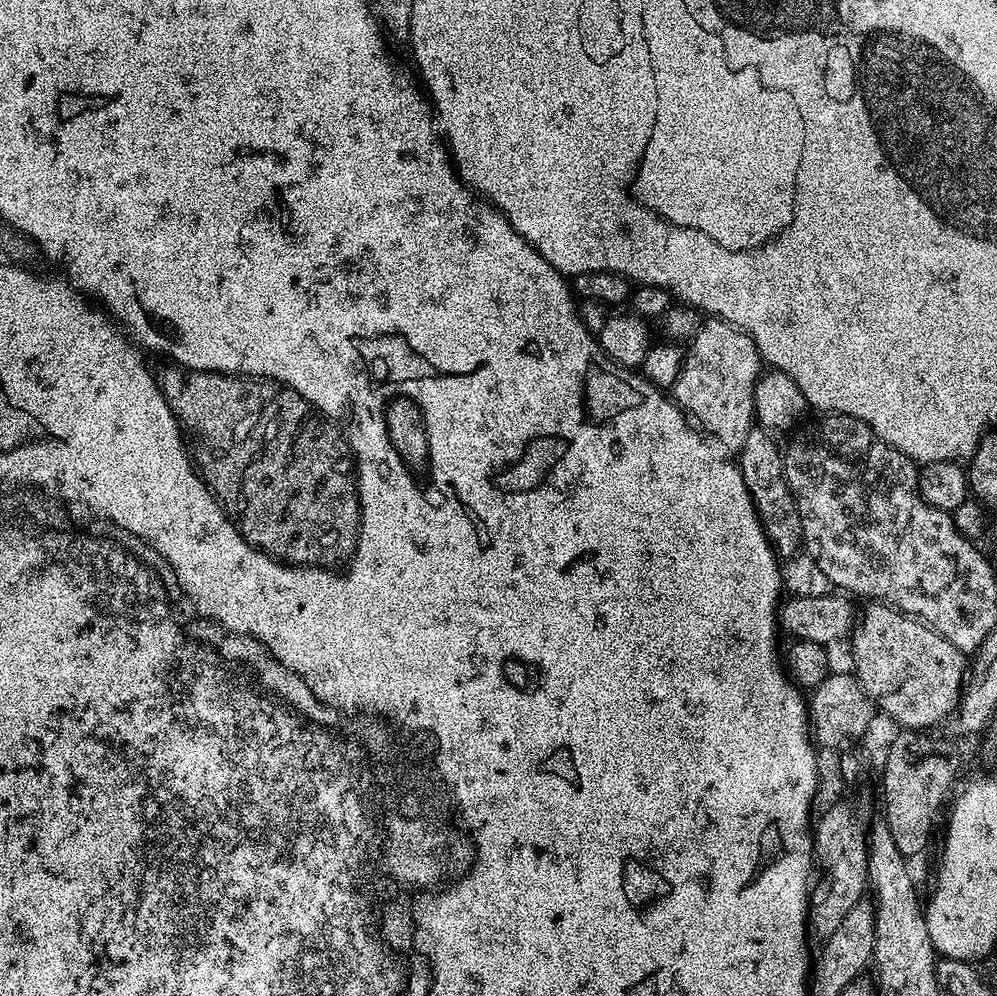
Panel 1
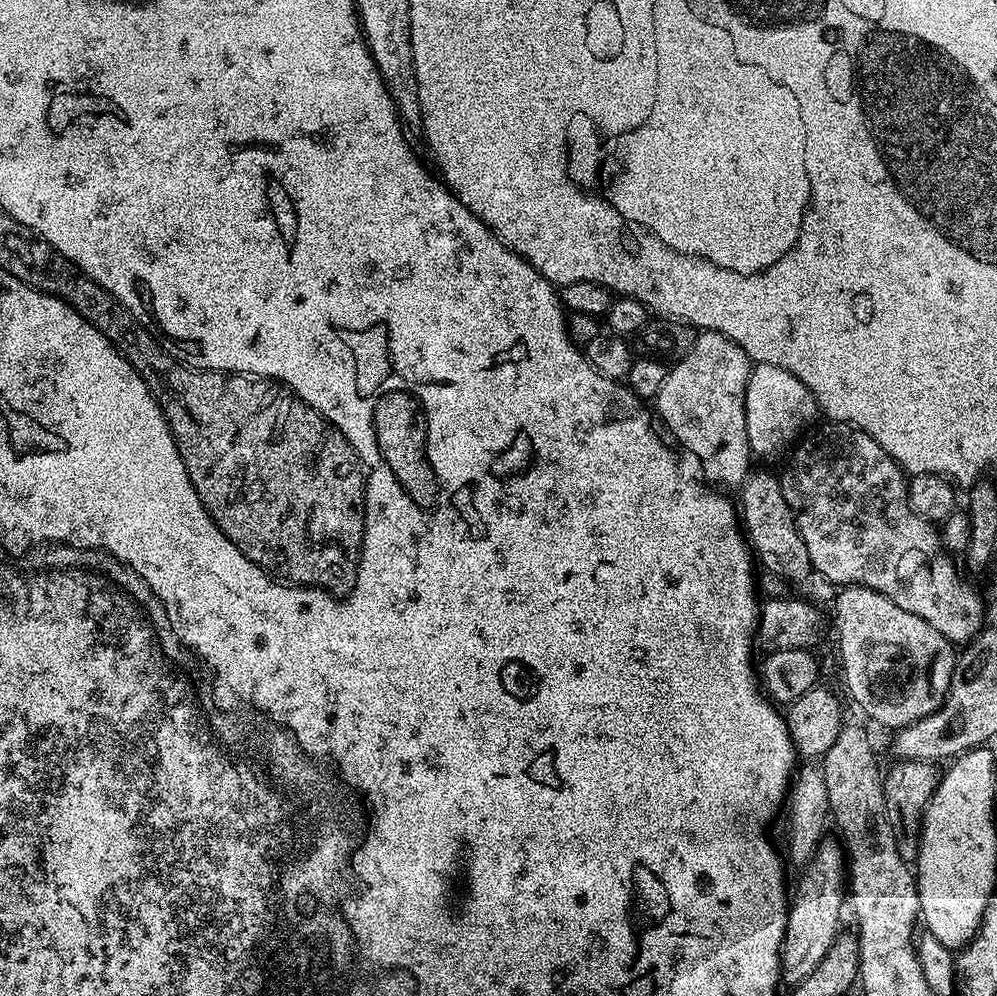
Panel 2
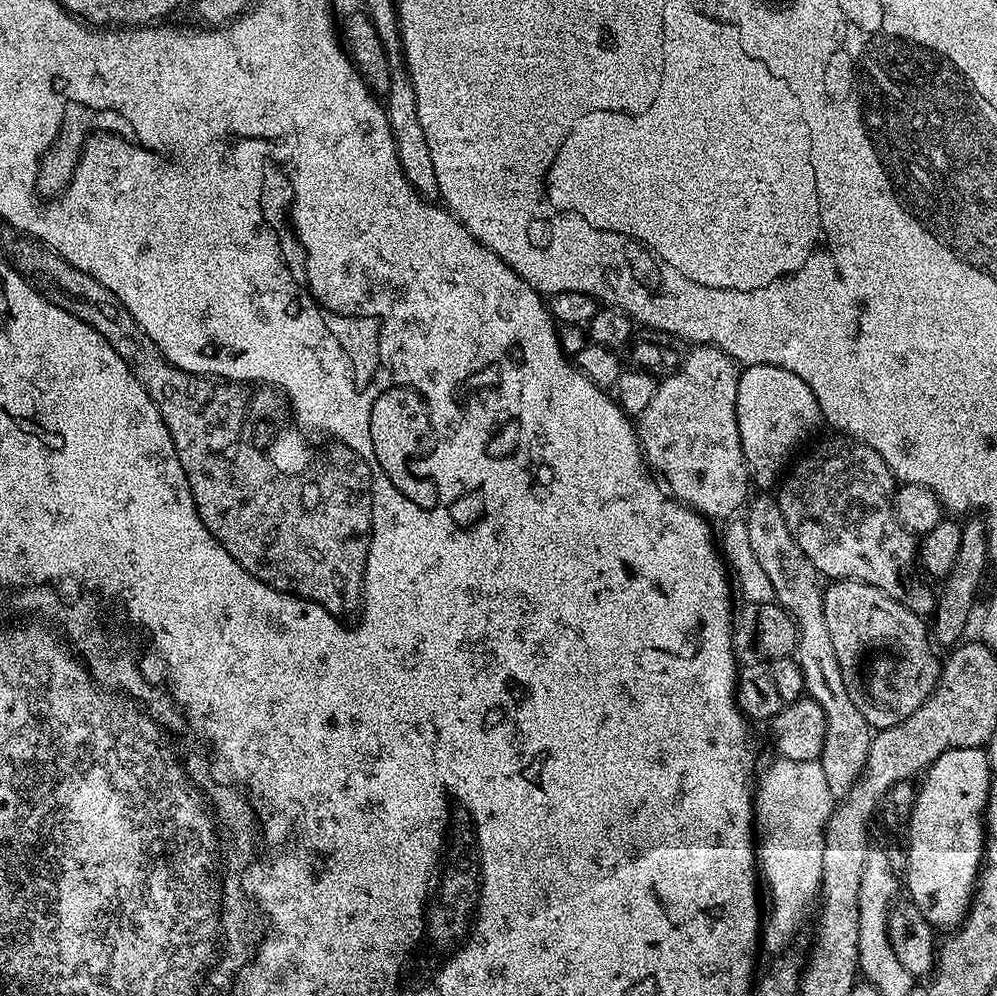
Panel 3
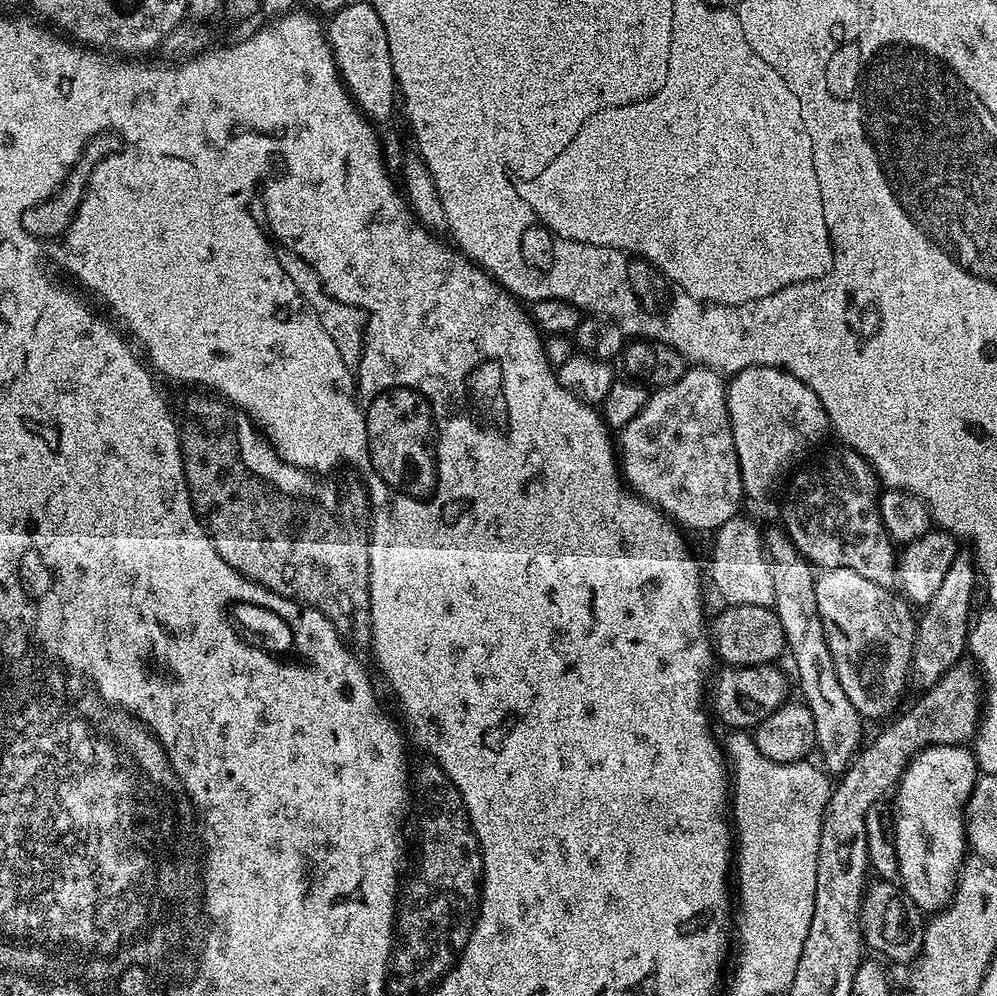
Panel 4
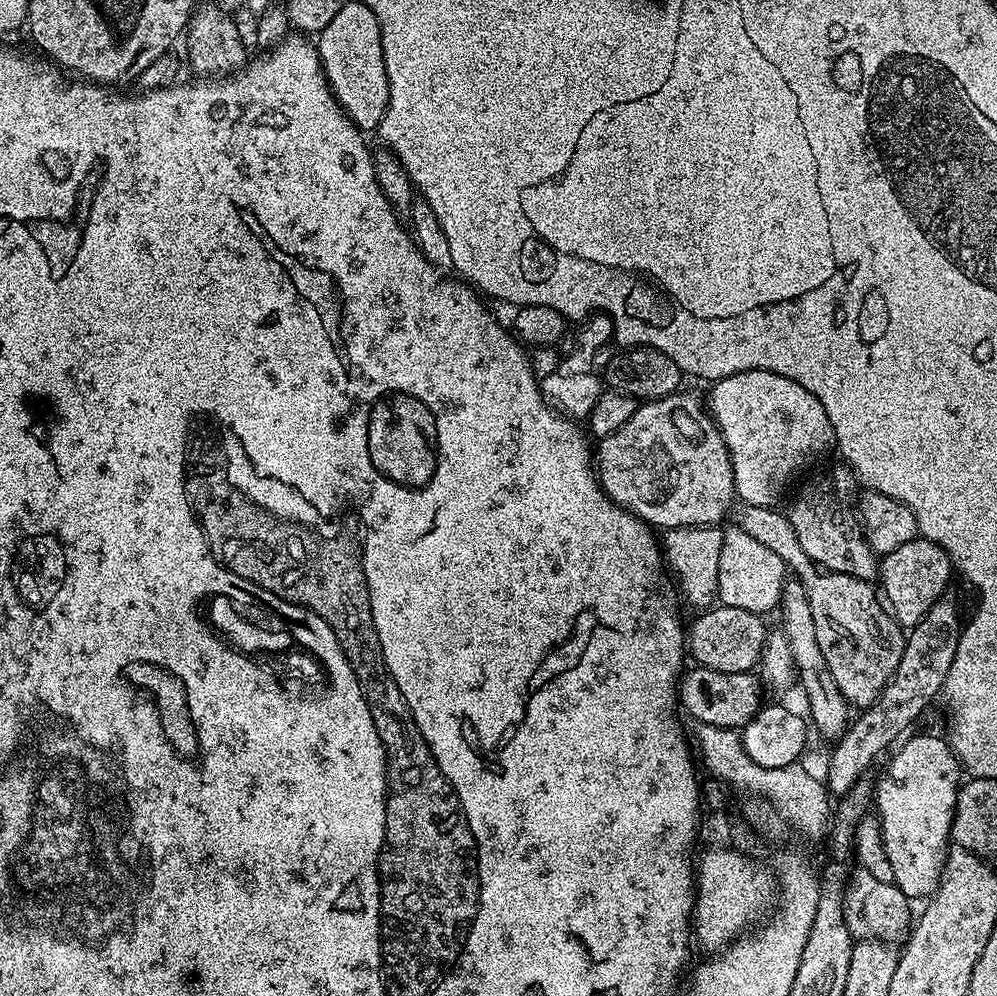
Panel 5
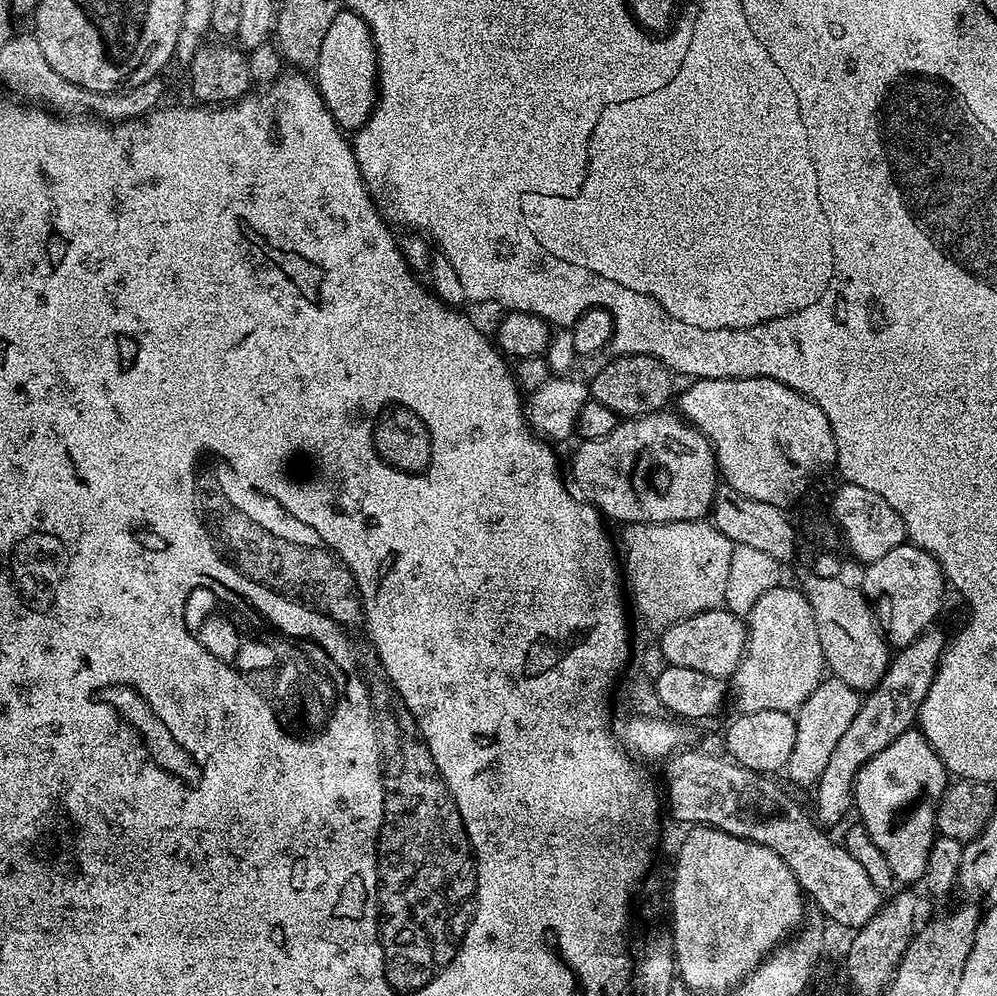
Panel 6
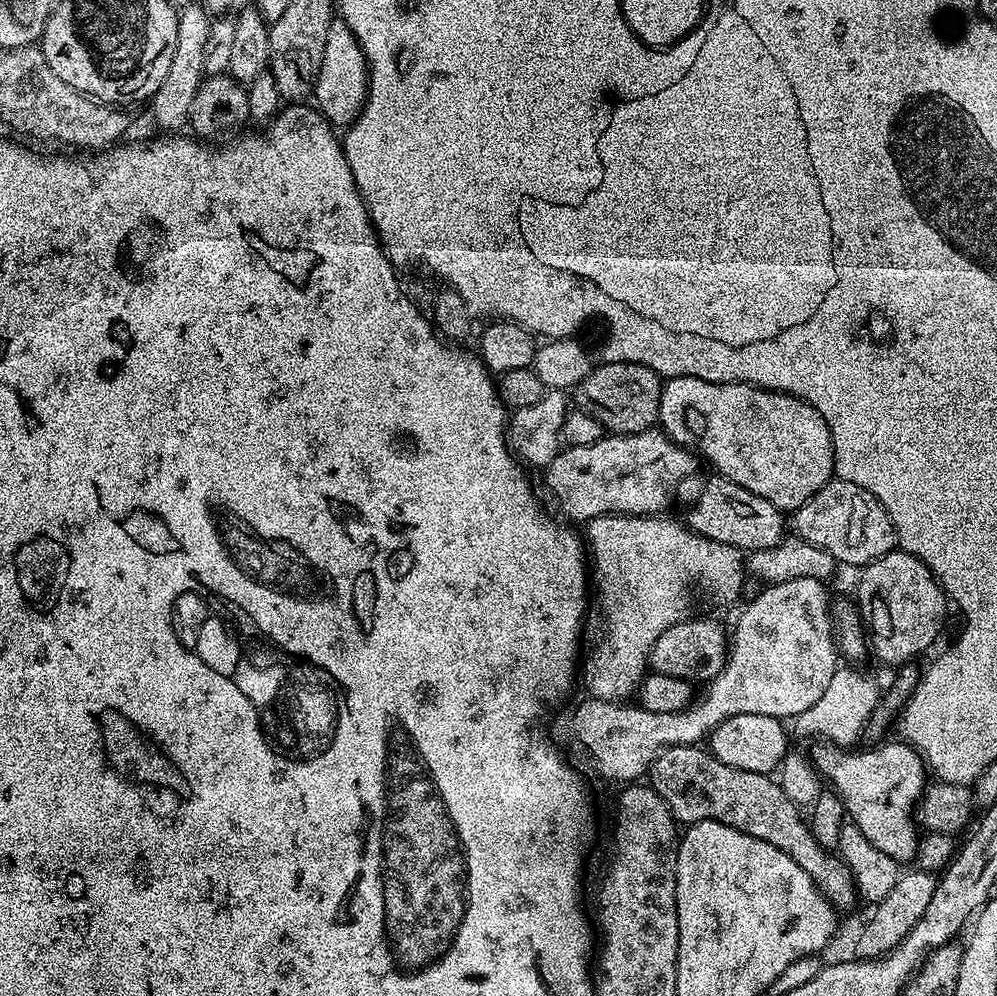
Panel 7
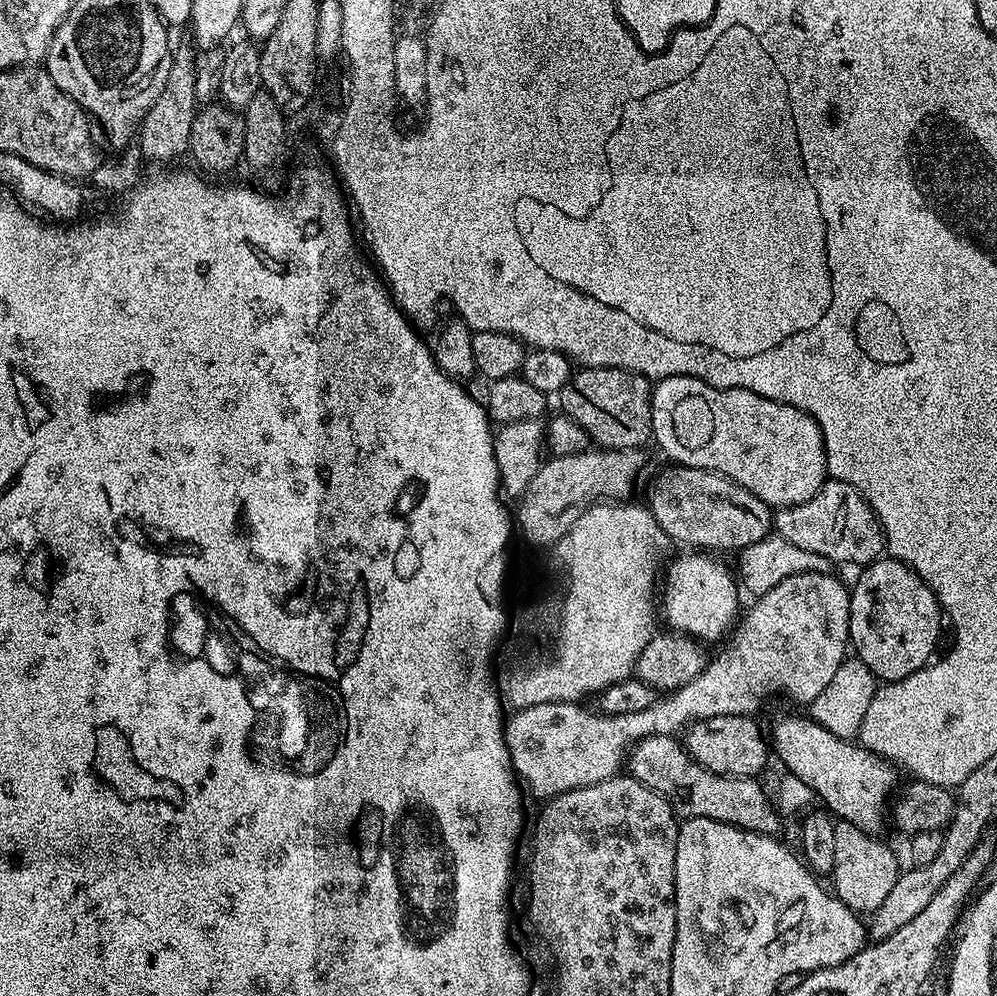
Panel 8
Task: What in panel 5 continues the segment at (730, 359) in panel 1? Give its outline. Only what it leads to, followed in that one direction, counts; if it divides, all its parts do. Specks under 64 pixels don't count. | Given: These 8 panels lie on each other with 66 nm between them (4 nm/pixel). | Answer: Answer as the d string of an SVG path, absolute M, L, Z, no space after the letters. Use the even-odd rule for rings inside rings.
M677 390L661 400L641 403L626 426L603 437L599 441L600 449L597 447L594 452L594 467L604 493L613 504L632 512L656 530L719 525L719 520L728 511L728 515L733 511L732 500L737 499L734 470L720 427L713 420L705 401L684 391Z

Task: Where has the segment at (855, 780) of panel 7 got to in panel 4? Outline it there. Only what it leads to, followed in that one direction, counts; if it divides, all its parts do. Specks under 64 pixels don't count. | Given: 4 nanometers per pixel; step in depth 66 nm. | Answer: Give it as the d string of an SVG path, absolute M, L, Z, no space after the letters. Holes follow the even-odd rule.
M947 744L946 746L930 746L924 748L918 753L912 761L906 766L906 770L900 776L900 782L895 789L894 797L896 796L896 809L892 812L892 828L890 824L890 836L896 846L896 870L898 873L898 884L905 896L912 899L912 903L920 909L924 914L935 914L941 908L948 905L948 901L952 899L952 894L956 890L956 877L960 871L961 864L964 863L966 855L966 837L964 834L964 804L970 798L970 794L976 785L976 777L978 769L976 766L976 757L973 749L968 746L958 744Z

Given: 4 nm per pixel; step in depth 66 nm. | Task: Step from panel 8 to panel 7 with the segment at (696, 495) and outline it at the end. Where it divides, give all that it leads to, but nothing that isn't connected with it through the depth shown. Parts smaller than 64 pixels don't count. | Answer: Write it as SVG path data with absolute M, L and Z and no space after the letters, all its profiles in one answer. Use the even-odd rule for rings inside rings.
M712 474L712 477L701 486L700 493L697 494L696 501L688 512L686 524L699 535L713 539L714 542L738 547L744 554L766 550L786 536L785 513L770 502L766 502L766 498L750 494L750 490L730 482L719 474Z

